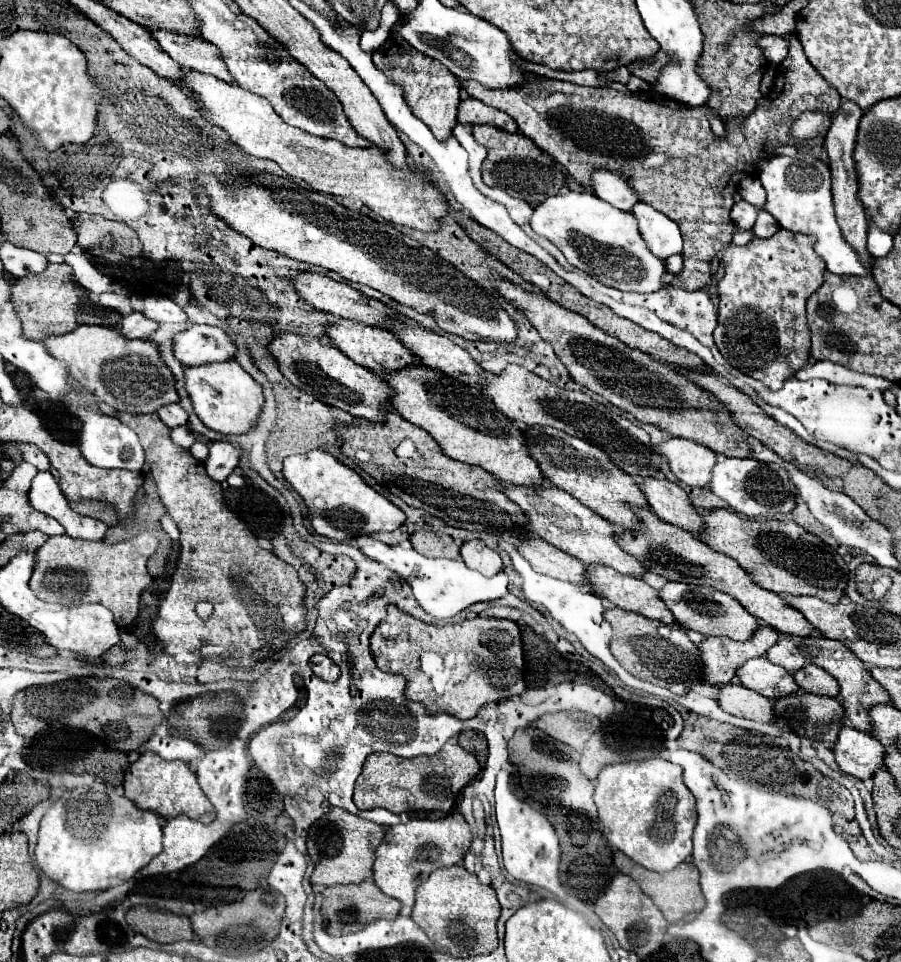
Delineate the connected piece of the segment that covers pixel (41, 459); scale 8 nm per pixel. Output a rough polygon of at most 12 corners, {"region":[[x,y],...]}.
{"region":[[18,444],[26,462],[48,472],[50,460],[34,444]]}

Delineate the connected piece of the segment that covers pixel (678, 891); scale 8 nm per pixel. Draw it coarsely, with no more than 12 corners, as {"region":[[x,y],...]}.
{"region":[[614,852],[670,924],[704,908],[698,868],[682,862],[666,874]]}

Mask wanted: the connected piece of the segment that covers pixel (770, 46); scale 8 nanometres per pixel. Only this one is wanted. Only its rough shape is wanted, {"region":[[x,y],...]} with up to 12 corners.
{"region":[[762,36],[762,52],[772,64],[788,56],[784,36]]}

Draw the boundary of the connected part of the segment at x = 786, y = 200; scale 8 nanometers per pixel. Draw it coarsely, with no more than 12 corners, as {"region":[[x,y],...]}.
{"region":[[809,153],[758,174],[764,210],[814,236],[838,276],[870,270],[836,222],[830,168]]}

